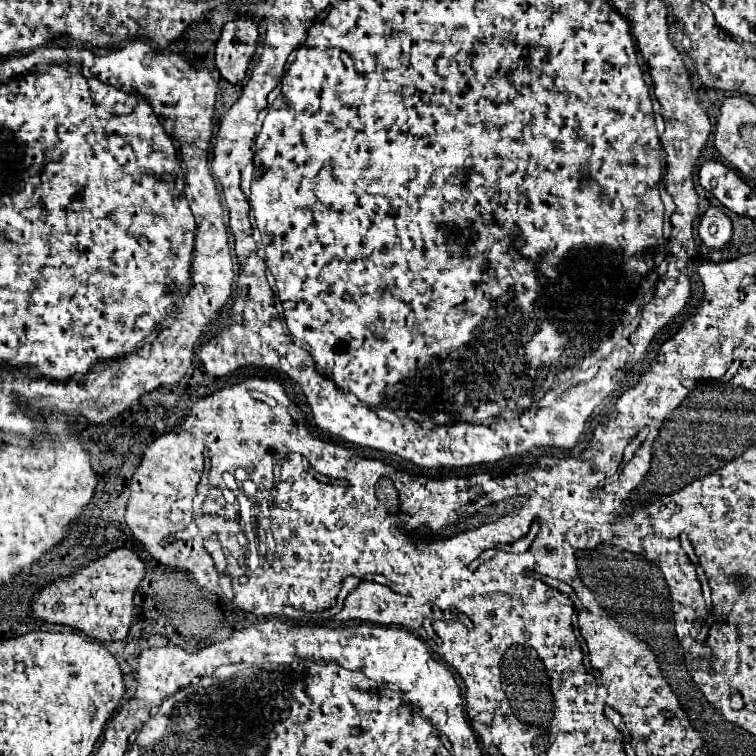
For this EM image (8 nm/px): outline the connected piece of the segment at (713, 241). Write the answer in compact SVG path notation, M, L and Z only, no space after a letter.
M709 207L703 213L701 223L699 223L699 237L703 239L703 243L707 247L719 249L719 247L729 243L731 235L733 235L731 219L723 211L719 211L715 207Z

